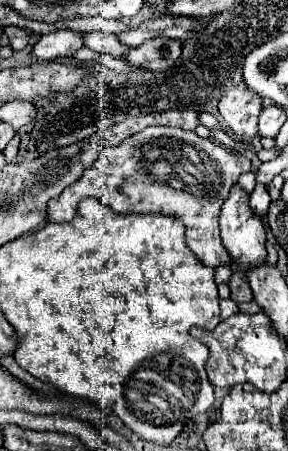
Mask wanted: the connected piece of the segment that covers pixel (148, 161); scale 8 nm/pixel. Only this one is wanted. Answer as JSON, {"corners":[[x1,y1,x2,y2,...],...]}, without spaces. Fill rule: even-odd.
{"corners":[[147,127,121,145,103,149,99,159,93,167,85,169,79,181,49,201,47,215,53,223,71,221,79,201,85,197,97,197,115,213,171,215,185,225,189,249,207,267,231,265,231,257,219,237,219,213,239,175,247,171,251,171,251,161,245,155,227,151,211,139,197,137,193,131]]}

